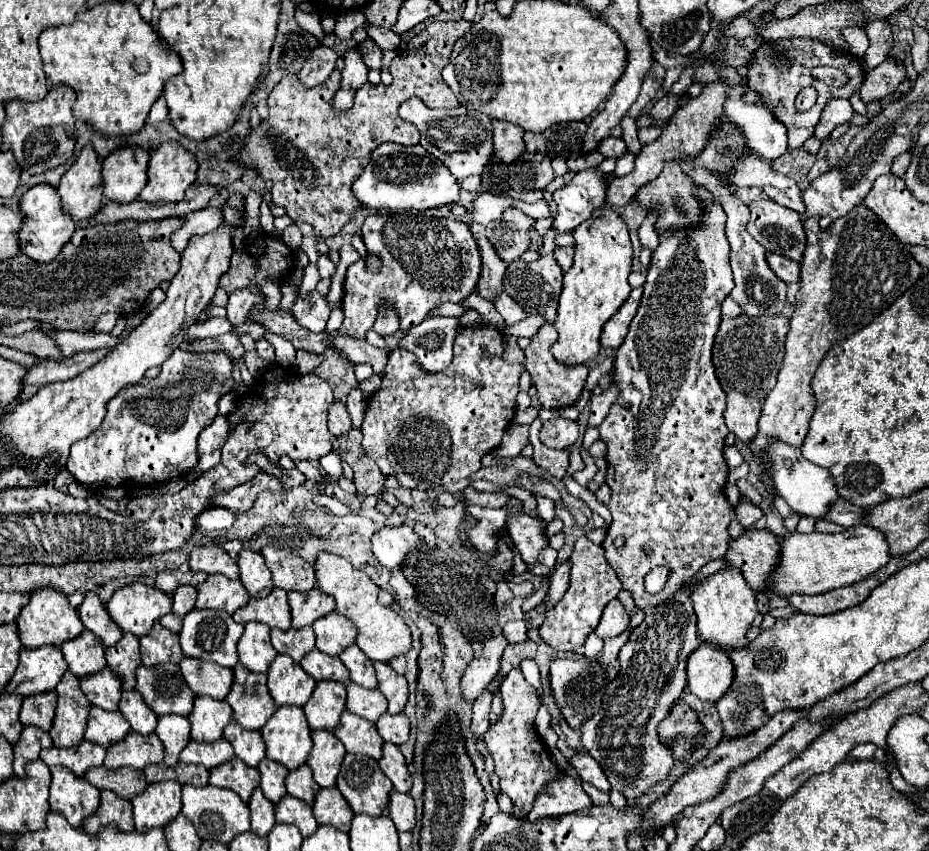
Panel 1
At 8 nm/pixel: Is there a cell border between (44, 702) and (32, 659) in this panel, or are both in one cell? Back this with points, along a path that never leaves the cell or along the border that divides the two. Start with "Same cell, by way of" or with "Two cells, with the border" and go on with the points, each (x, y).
Two cells, with the border (24, 698), (28, 696), (38, 695), (39, 693), (55, 690)

